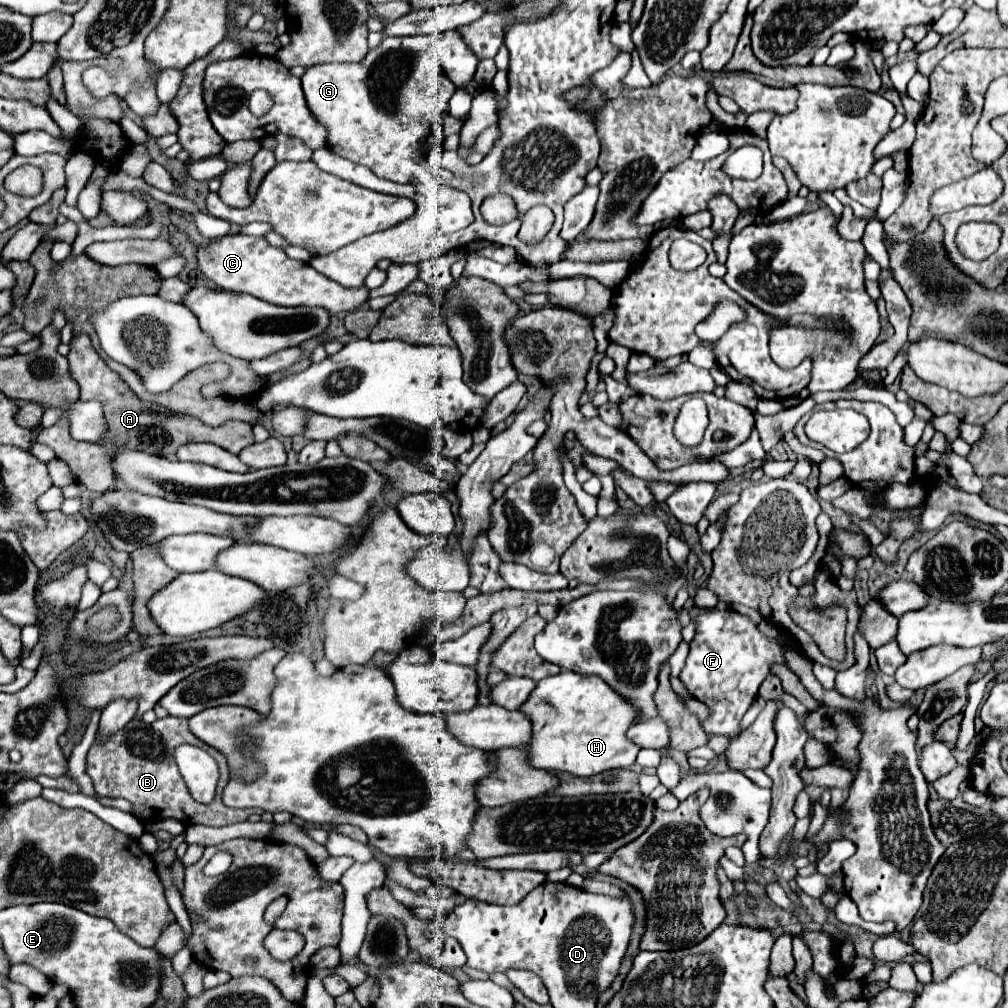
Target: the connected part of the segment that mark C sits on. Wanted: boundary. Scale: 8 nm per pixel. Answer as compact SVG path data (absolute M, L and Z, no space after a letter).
M223 236L211 240L207 246L197 248L197 264L207 280L215 282L223 290L247 292L259 300L265 300L275 306L315 306L325 308L329 314L351 312L367 302L369 290L365 286L345 288L327 276L319 274L315 268L305 262L291 260L281 248L271 246L265 238L255 236Z

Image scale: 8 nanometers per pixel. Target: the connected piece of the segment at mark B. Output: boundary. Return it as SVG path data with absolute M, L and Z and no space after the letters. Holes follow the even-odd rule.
M167 716L163 720L155 720L153 724L145 724L143 720L133 718L123 730L115 732L109 738L101 738L97 734L87 754L87 774L91 776L95 792L99 796L117 796L117 798L129 800L133 806L131 814L139 818L141 822L157 822L165 818L175 818L183 824L227 826L227 824L247 820L249 814L261 814L261 810L255 810L255 808L235 810L235 808L227 808L221 802L221 790L229 778L227 758L219 750L215 750L213 746L205 744L195 734L191 734L187 726L187 718ZM181 744L193 744L193 746L205 748L205 752L217 760L221 776L219 776L215 800L211 804L199 804L189 796L173 756L175 746L181 746Z

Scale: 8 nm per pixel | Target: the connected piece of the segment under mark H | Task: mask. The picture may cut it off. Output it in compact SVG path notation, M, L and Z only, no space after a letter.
M563 670L557 676L543 678L519 710L535 726L531 742L523 748L537 770L595 776L603 770L629 768L637 758L639 746L629 742L625 732L639 720L639 712L597 676L585 678Z

